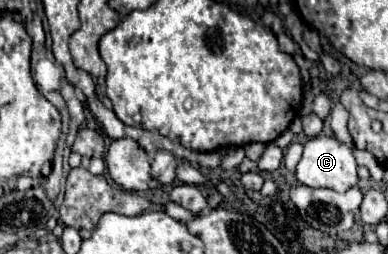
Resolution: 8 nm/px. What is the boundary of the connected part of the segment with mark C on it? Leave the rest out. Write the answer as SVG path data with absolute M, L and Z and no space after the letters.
M312 137L308 139L308 143L304 145L304 155L296 167L296 179L302 185L308 187L328 187L334 191L346 191L350 187L358 185L358 175L356 175L356 159L354 159L354 151L340 143L336 137Z

